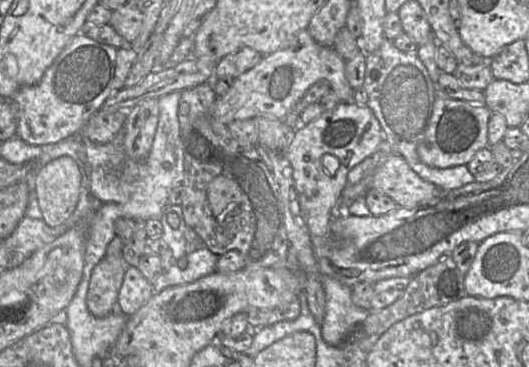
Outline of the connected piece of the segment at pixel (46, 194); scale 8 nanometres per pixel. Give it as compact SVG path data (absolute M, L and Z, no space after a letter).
M61 156L36 169L35 191L42 220L49 227L61 226L72 217L81 185L81 170L69 156Z

